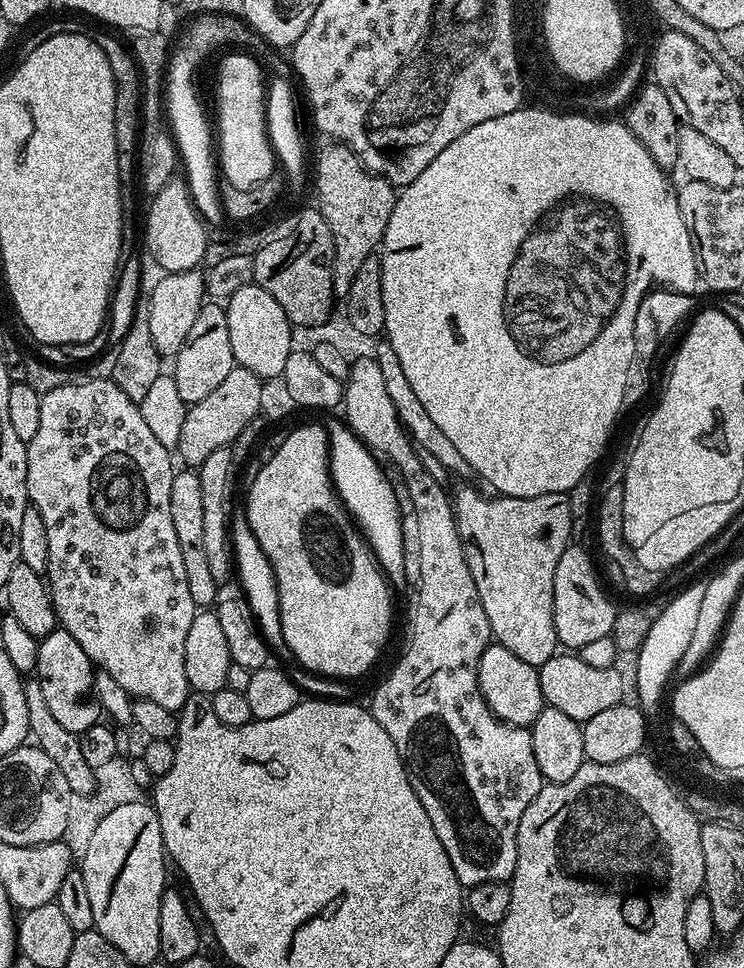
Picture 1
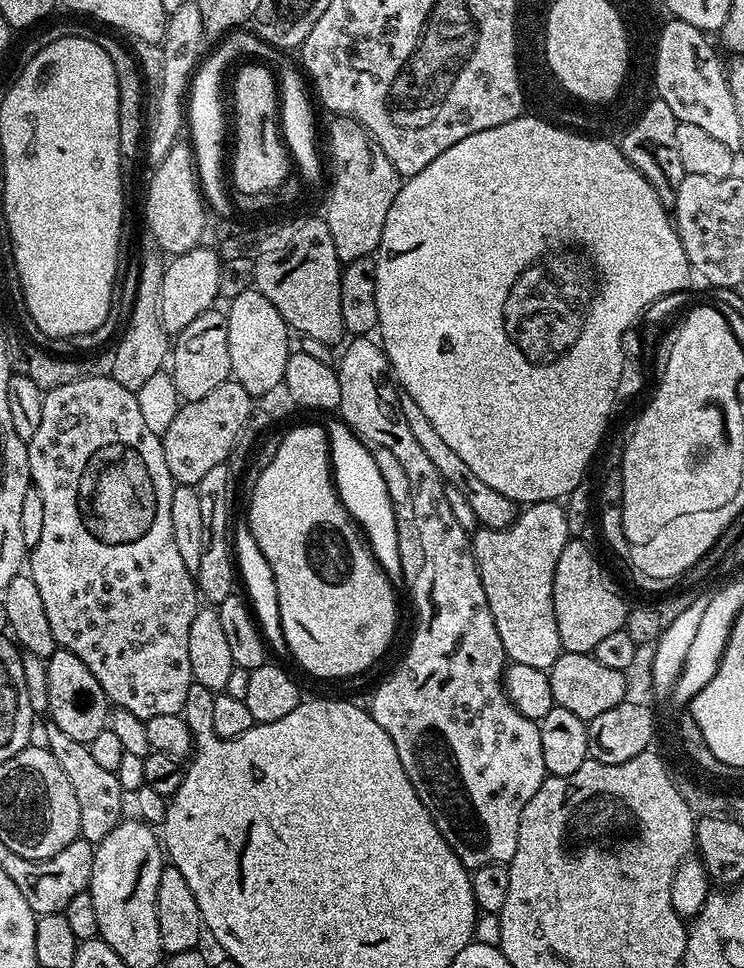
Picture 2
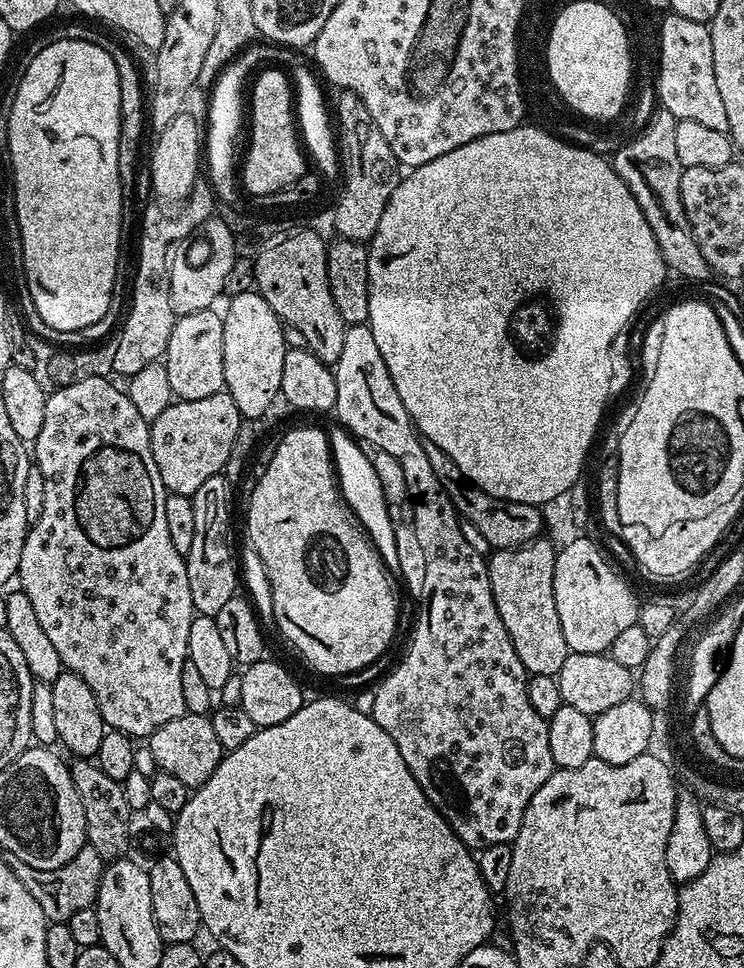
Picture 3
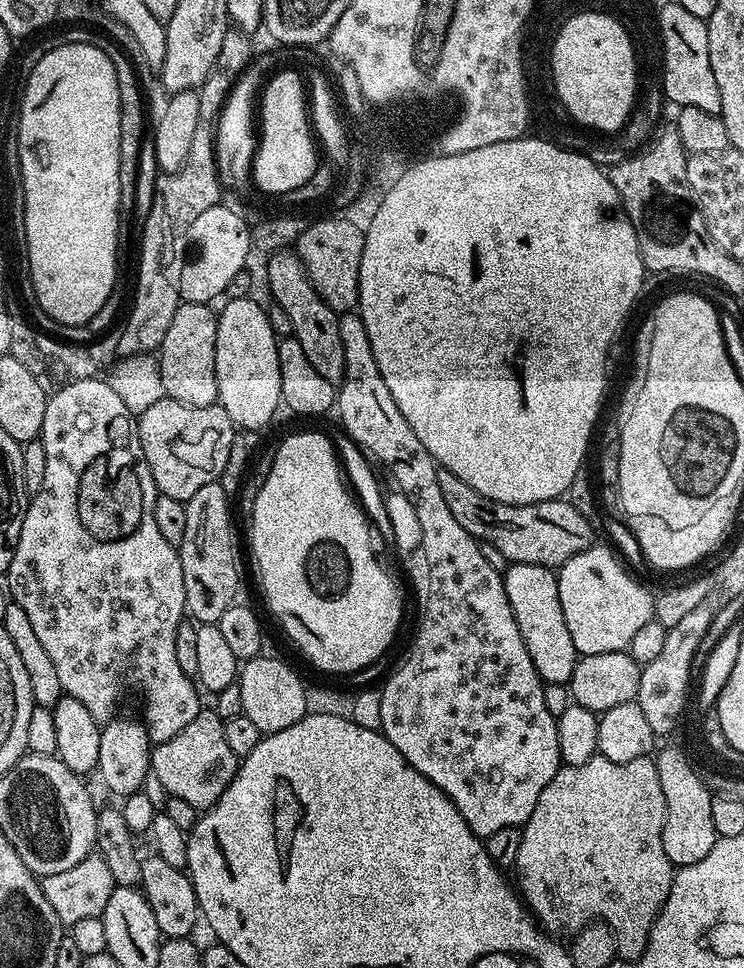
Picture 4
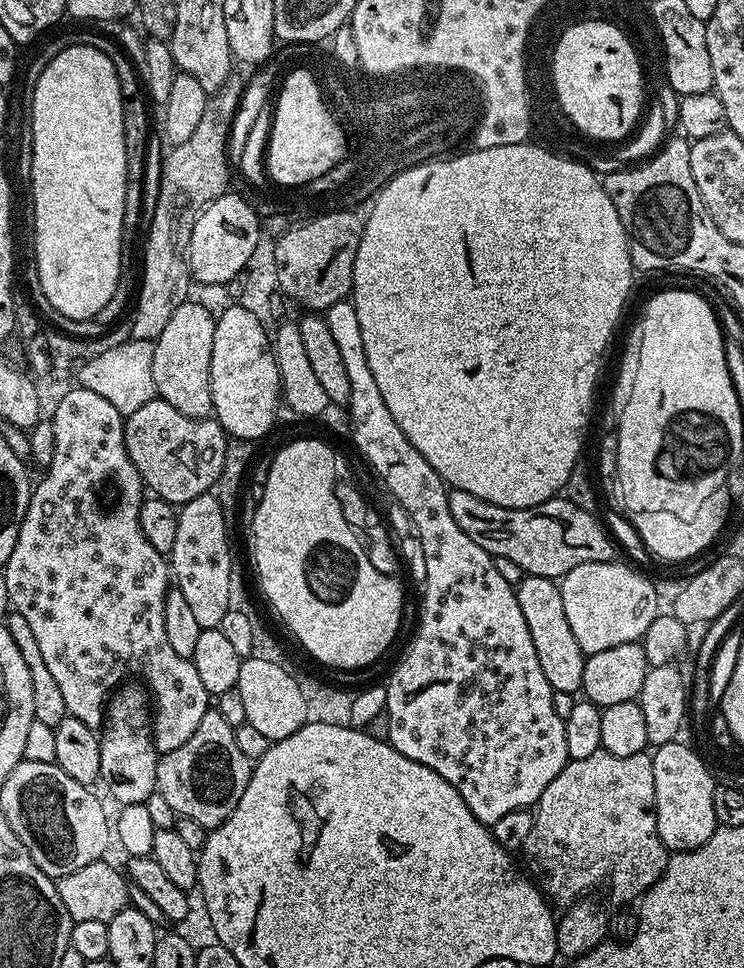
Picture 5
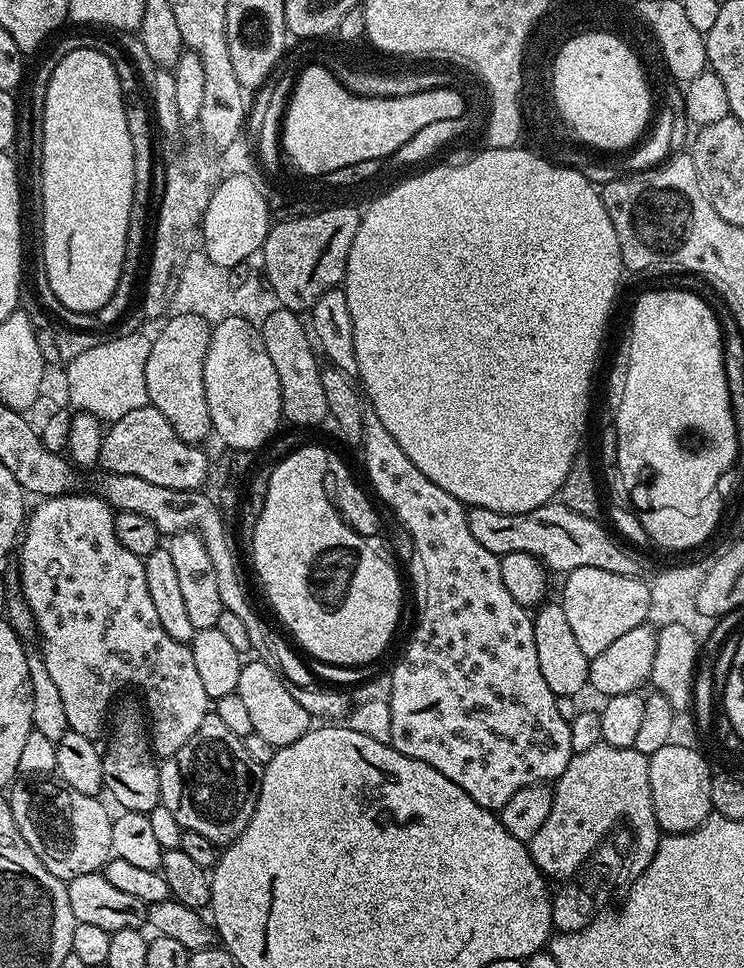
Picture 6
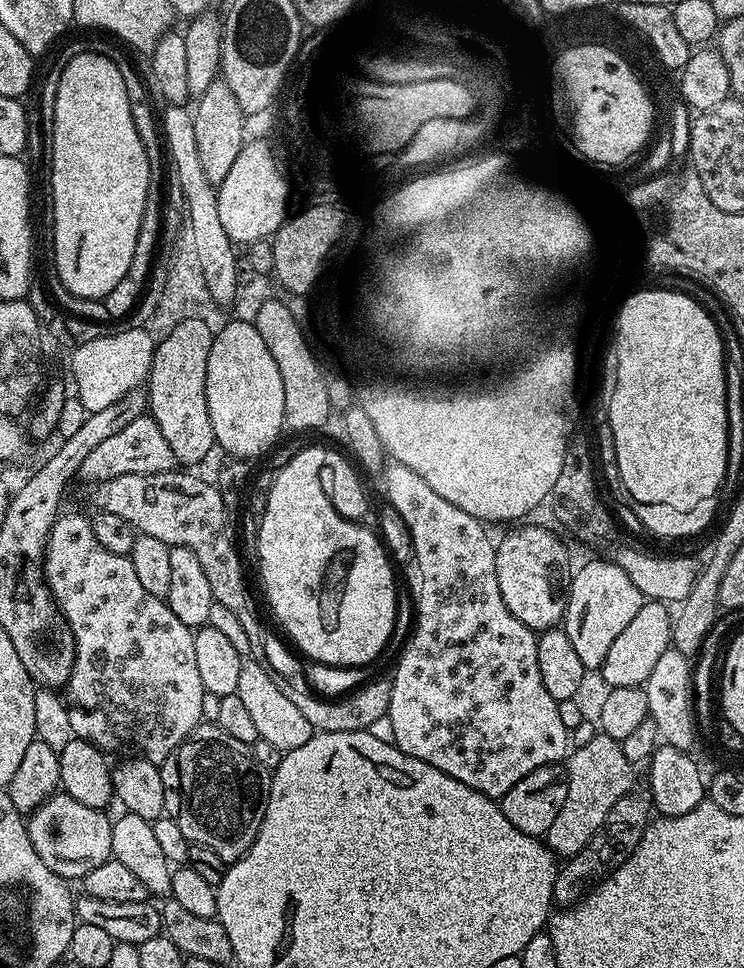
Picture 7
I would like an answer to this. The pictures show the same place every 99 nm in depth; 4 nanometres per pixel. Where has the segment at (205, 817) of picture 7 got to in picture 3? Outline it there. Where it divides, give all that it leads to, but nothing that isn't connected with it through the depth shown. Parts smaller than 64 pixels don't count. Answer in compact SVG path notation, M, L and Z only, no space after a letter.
M185 711L184 715L166 722L166 726L158 726L154 734L147 737L146 747L154 754L157 769L166 774L174 774L178 782L182 782L190 790L203 786L206 778L214 774L225 754L224 747L214 734L211 719L202 712Z

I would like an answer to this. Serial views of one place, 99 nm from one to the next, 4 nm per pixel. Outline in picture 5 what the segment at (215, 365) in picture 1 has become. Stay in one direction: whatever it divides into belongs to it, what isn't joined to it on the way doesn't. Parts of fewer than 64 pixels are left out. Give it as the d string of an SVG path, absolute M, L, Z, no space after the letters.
M190 299L185 300L178 310L174 310L170 322L166 322L162 334L154 341L154 382L156 383L156 396L159 399L170 402L178 414L186 418L198 418L203 420L213 415L212 391L210 390L210 358L214 346L214 326L216 317L212 316L210 310L198 302Z

